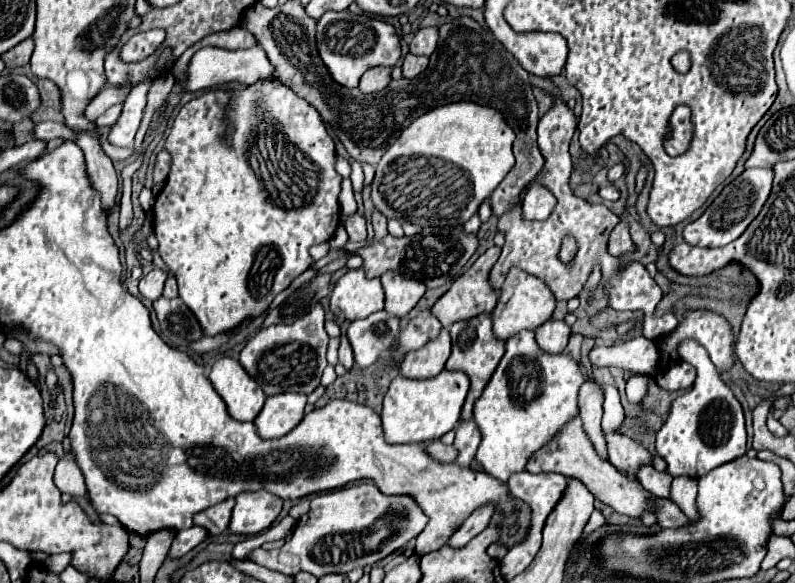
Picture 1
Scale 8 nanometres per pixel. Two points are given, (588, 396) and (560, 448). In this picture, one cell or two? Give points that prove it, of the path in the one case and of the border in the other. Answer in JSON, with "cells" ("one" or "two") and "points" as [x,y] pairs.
{"cells":"two","points":[[579,416],[584,432],[589,436],[597,455],[601,459],[608,460]]}

